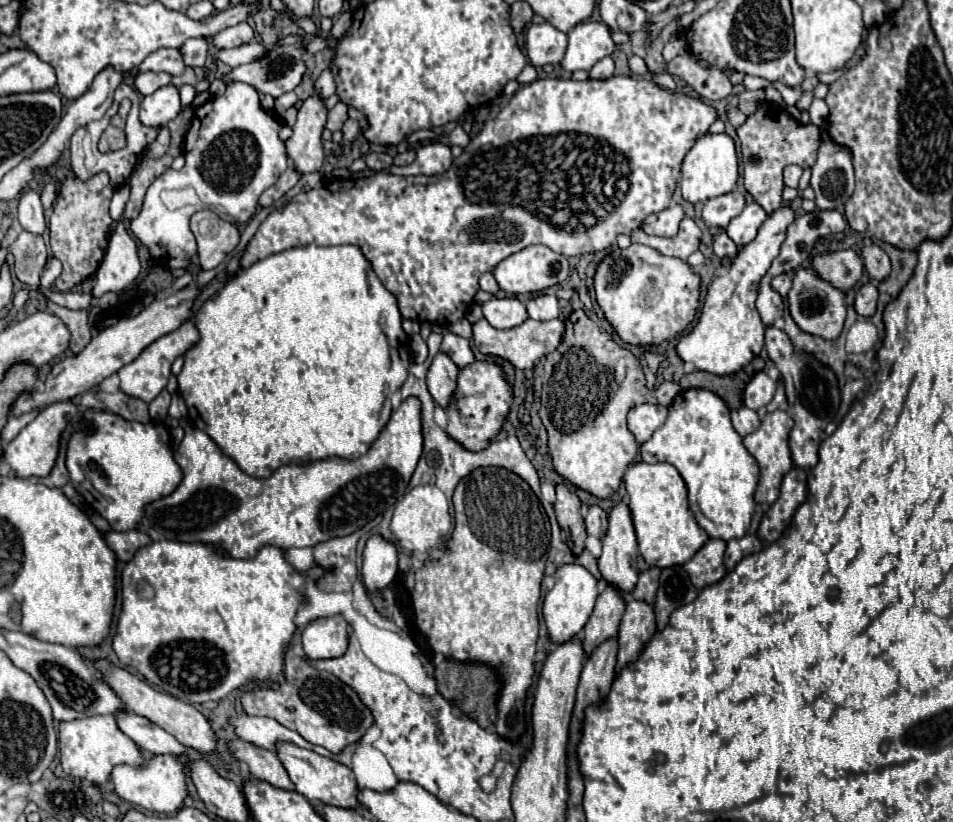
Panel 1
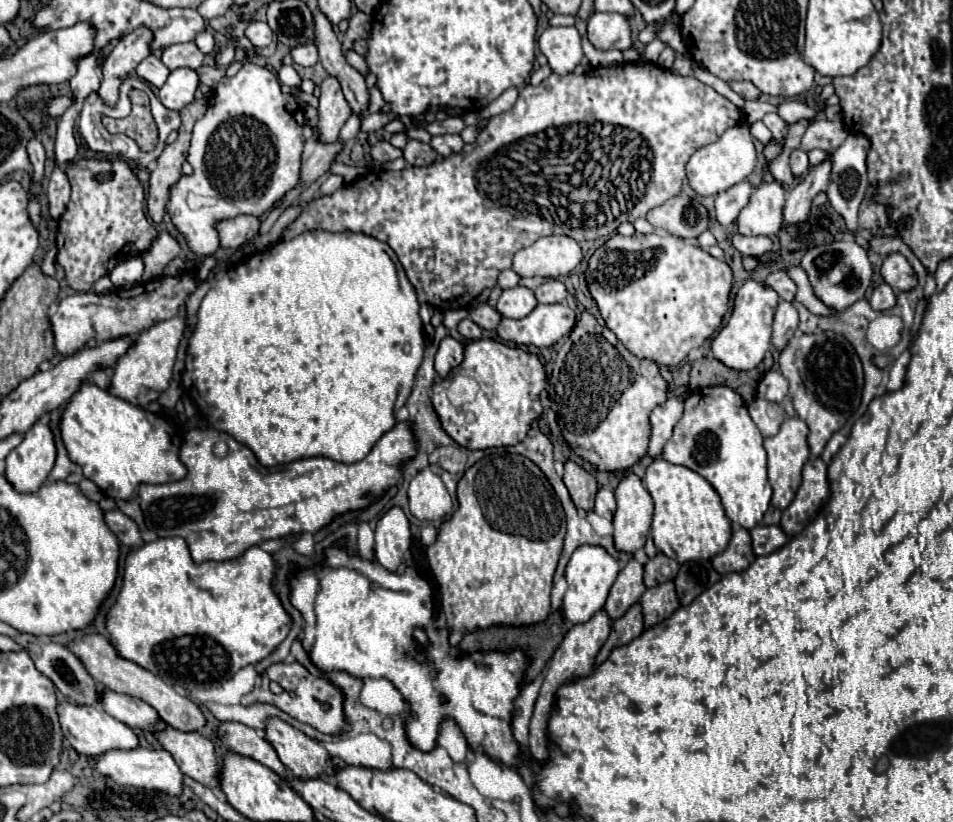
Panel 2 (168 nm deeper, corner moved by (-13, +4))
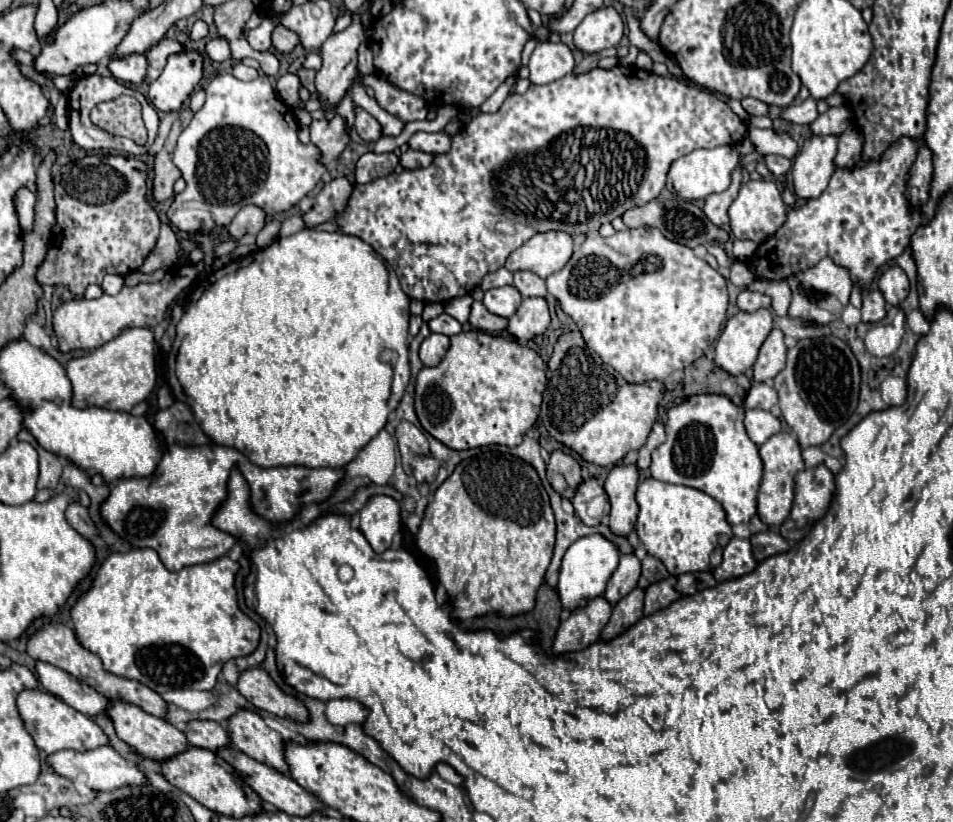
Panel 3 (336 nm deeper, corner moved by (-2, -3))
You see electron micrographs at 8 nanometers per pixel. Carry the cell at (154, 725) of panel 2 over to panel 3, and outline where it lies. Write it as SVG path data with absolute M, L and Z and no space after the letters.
M35 662L35 672L39 676L41 686L55 694L57 698L61 698L63 702L67 702L69 706L73 706L75 710L87 714L87 716L97 716L97 714L105 714L105 710L109 708L109 700L103 694L97 694L97 690L93 690L91 686L85 686L81 680L73 678L69 672L41 662Z

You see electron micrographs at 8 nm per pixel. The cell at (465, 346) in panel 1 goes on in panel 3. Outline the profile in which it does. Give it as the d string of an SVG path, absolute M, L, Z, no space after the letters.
M443 312L437 318L429 320L429 330L431 332L439 332L439 334L447 334L447 336L453 336L453 334L459 334L463 328L461 328L461 324L453 316L449 316L449 314Z

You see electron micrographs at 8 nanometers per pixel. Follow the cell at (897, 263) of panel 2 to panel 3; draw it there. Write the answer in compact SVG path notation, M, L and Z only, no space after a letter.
M891 266L889 270L885 270L881 274L879 290L883 292L887 304L899 306L909 294L909 280L907 280L905 272L899 266Z

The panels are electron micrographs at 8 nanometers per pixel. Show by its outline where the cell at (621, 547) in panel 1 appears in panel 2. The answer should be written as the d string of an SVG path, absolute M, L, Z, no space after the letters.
M630 473L616 487L618 509L614 513L614 545L622 553L644 547L652 523L652 497L644 483Z

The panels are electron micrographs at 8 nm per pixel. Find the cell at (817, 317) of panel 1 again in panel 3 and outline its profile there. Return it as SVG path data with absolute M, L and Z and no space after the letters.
M757 280L749 286L745 286L745 290L753 290L753 292L761 292L761 294L769 296L771 308L775 310L775 314L787 316L787 310L789 310L789 304L791 304L791 290L789 290L789 284L785 280L781 280L781 282Z

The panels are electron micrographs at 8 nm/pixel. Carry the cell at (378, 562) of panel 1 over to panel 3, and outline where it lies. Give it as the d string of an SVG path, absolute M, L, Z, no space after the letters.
M385 494L371 496L359 516L361 532L365 534L371 548L377 552L385 552L393 544L395 532L399 532L401 528L399 502Z

